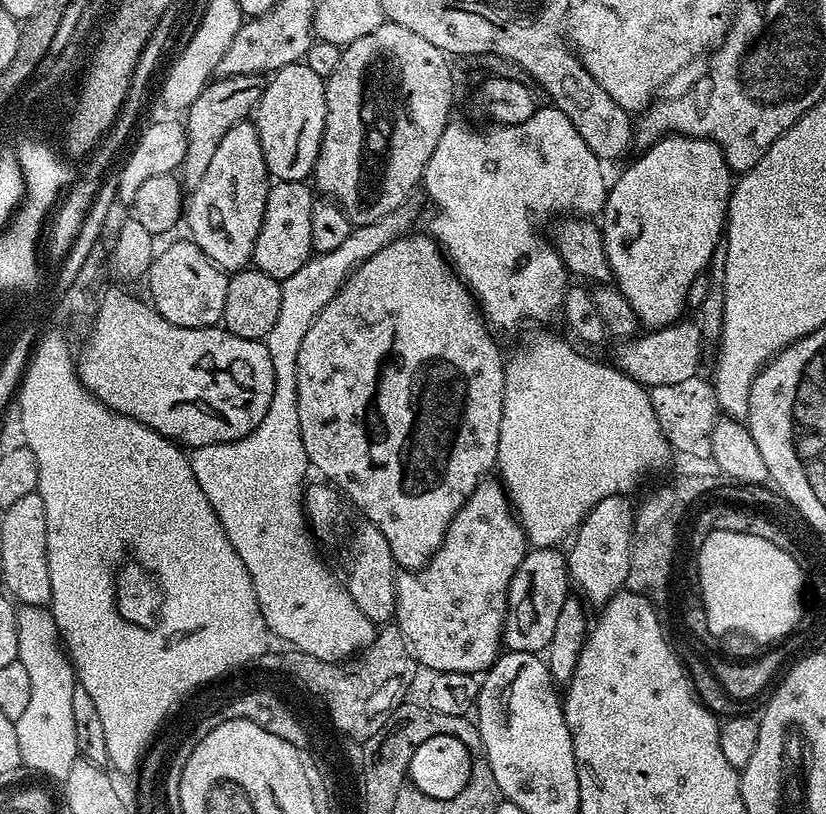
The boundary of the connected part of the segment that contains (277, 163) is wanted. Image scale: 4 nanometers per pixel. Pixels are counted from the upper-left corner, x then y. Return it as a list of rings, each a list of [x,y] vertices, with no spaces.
[[[302,62],[279,68],[265,83],[260,103],[254,109],[254,123],[269,177],[307,181],[315,173],[326,126],[325,83],[325,77],[314,74],[314,70]]]

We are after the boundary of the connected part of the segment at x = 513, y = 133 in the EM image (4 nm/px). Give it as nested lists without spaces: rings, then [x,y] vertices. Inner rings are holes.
[[[551,106],[537,107],[536,112],[526,122],[517,124],[496,124],[488,126],[492,128],[471,128],[468,124],[456,124],[450,122],[442,130],[442,138],[438,138],[438,146],[434,146],[434,154],[430,154],[430,162],[426,162],[424,179],[422,181],[423,195],[436,200],[436,217],[432,220],[431,235],[437,244],[440,245],[445,256],[448,257],[455,273],[468,286],[469,292],[476,297],[476,303],[483,315],[486,317],[489,325],[497,324],[500,328],[512,328],[515,324],[520,324],[523,320],[548,320],[552,315],[559,313],[564,306],[564,291],[570,286],[570,273],[564,267],[562,258],[552,247],[549,237],[540,233],[540,228],[536,225],[536,216],[532,212],[560,212],[556,214],[592,214],[588,212],[599,213],[604,207],[604,200],[608,196],[610,187],[609,181],[604,181],[604,172],[602,162],[582,142],[582,134],[574,130],[574,122],[562,114],[562,110]]]

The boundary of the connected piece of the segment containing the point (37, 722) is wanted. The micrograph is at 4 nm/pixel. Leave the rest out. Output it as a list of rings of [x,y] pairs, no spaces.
[[[25,604],[17,607],[18,654],[17,660],[26,666],[30,678],[30,703],[22,718],[15,720],[18,734],[20,762],[25,769],[33,768],[52,780],[63,782],[70,774],[70,766],[78,758],[74,738],[73,697],[74,686],[78,683],[72,662],[60,639],[60,631],[47,607]]]

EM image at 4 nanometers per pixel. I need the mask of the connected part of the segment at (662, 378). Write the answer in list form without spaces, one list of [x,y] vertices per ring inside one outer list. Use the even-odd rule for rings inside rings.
[[[681,318],[675,324],[668,324],[664,328],[645,331],[631,340],[620,340],[617,348],[613,350],[611,363],[634,382],[643,384],[651,389],[658,386],[672,386],[694,378],[701,371],[700,358],[704,354],[706,341],[700,332],[699,323]]]

